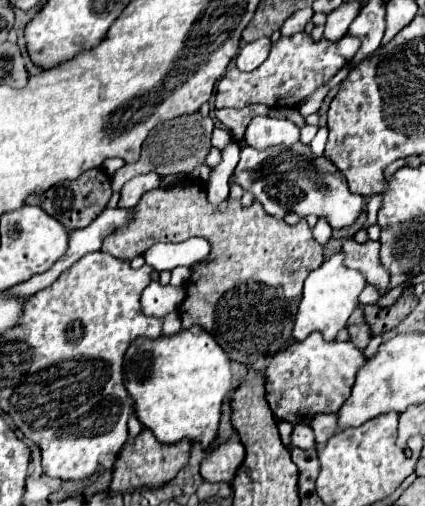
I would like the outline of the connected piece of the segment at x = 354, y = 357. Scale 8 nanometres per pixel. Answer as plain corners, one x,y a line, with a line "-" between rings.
314,331
304,341
294,341
292,345
288,345
286,349
278,351
272,357
272,361
266,367
266,401
278,419
288,421
292,425
308,423
318,413
336,413
348,399
356,373
358,373
360,365
364,365
364,363
366,363
366,359
364,359
362,351
356,349
352,345
352,341
346,341
346,343
326,341
320,333

